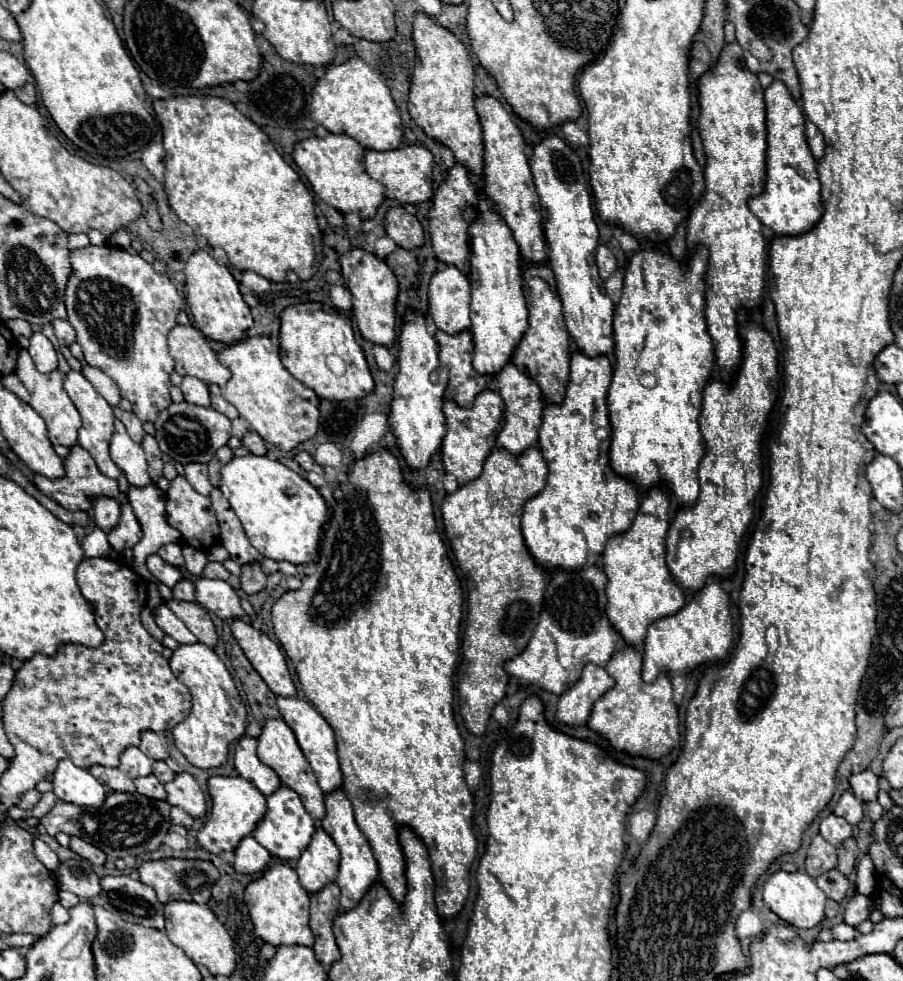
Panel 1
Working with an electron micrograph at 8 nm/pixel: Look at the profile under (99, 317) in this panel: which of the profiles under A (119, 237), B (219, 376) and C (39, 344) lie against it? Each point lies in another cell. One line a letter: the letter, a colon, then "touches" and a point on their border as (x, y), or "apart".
A: touches (116, 246)
B: touches (168, 348)
C: apart

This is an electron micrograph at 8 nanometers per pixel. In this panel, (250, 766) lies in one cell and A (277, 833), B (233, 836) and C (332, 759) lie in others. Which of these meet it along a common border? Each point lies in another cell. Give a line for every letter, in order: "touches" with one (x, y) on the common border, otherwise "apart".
A: touches (274, 792)
B: touches (252, 784)
C: apart

